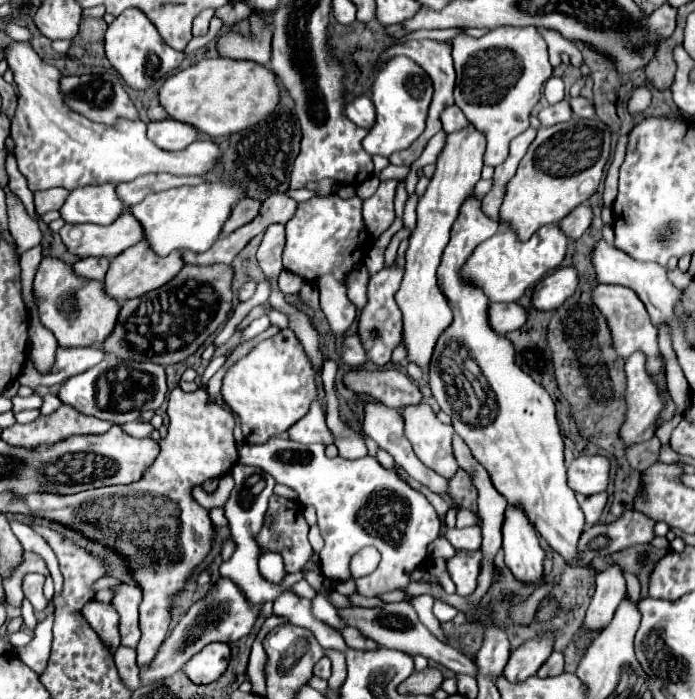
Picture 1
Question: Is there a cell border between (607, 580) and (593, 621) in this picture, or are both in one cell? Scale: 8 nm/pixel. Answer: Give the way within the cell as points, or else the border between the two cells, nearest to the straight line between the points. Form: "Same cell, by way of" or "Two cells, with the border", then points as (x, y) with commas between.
Same cell, by way of (597, 601)

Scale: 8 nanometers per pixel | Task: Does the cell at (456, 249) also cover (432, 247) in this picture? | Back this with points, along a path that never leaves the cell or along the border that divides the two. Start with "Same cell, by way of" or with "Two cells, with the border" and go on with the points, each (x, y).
Two cells, with the border (450, 304), (438, 285), (437, 270), (440, 266), (444, 249), (450, 240), (452, 225), (458, 218), (460, 209), (466, 202), (466, 199), (471, 197)

